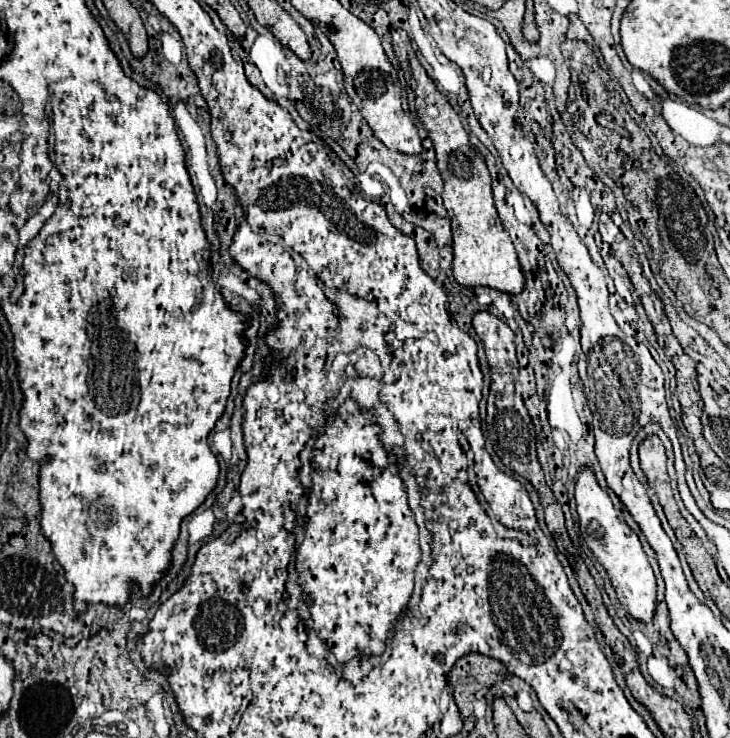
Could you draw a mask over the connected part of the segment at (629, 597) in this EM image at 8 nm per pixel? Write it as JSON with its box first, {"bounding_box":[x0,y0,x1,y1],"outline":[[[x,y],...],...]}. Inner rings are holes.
{"bounding_box":[575,468,657,622],"outline":[[[585,468],[575,484],[575,502],[579,514],[579,532],[595,558],[603,564],[609,574],[609,580],[617,592],[621,606],[627,614],[639,622],[651,622],[657,606],[657,582],[647,560],[647,554],[641,548],[639,536],[625,524],[623,514],[615,510],[609,496],[599,488],[593,472]]]}

